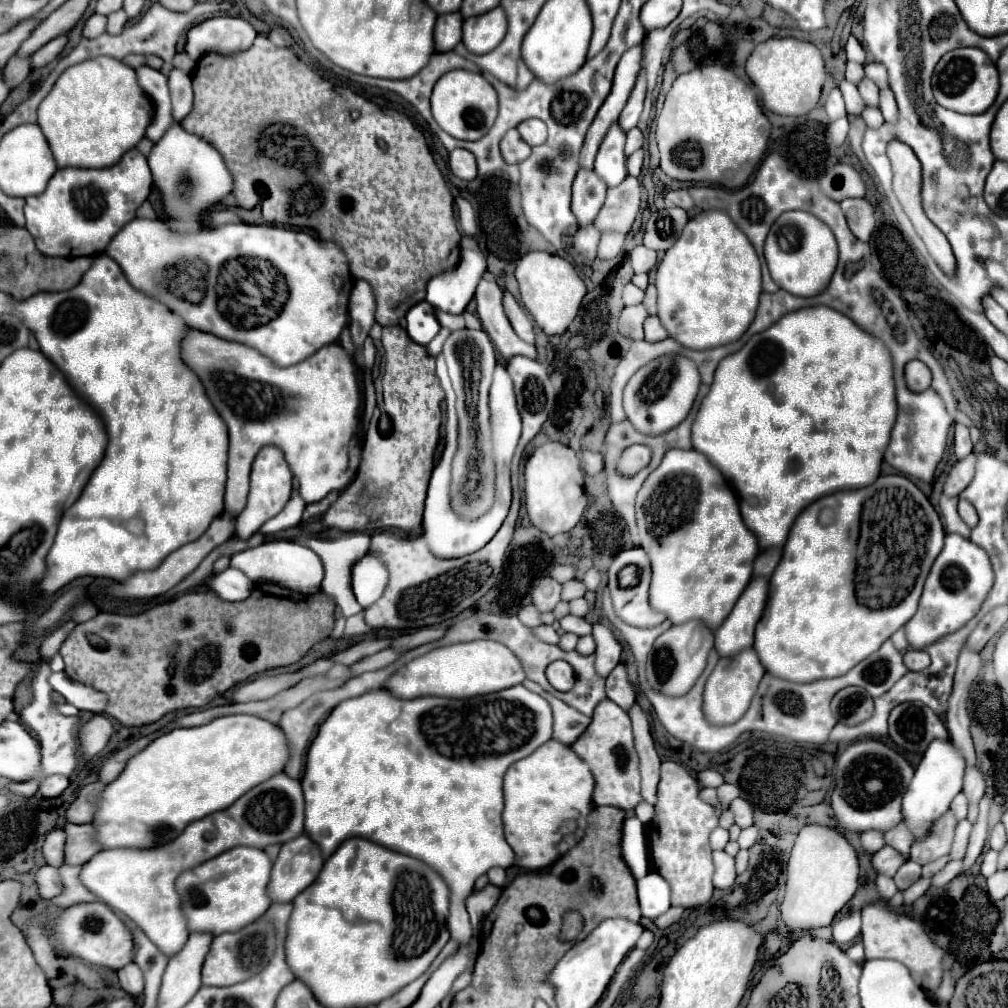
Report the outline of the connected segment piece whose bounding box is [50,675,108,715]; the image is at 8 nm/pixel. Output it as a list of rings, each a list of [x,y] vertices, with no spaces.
[[[50,677],[50,685],[54,691],[58,691],[68,703],[78,707],[80,711],[90,711],[96,715],[102,715],[108,707],[108,697],[88,685],[82,685],[78,681],[72,681],[70,677]]]

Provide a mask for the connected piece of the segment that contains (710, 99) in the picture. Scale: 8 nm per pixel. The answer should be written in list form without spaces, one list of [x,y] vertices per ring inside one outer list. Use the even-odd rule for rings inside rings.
[[[706,65],[680,75],[666,95],[664,107],[656,117],[656,141],[662,155],[660,167],[678,181],[708,181],[738,189],[748,183],[750,175],[764,157],[770,139],[770,121],[762,113],[754,89],[724,65]]]

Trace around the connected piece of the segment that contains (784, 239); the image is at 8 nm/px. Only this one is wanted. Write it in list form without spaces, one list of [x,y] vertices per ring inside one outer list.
[[[788,211],[782,213],[772,225],[764,247],[764,257],[770,275],[780,289],[798,297],[812,297],[822,293],[830,283],[838,263],[838,245],[830,227],[826,227],[818,217],[806,211]]]

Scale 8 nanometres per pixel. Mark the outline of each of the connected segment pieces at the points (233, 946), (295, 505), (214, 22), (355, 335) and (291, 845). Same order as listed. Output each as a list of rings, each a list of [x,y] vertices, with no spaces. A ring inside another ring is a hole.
[[[268,919],[254,921],[234,933],[216,935],[202,967],[202,985],[228,987],[228,985],[236,985],[238,981],[246,981],[246,977],[260,973],[270,963],[270,957],[274,957],[274,951],[276,951],[276,929]],[[258,943],[260,943],[260,969],[258,969]]]
[[[292,497],[278,515],[262,525],[259,532],[264,535],[270,535],[290,527],[296,527],[300,523],[304,507],[306,507],[306,503],[300,497]]]
[[[214,17],[188,31],[186,53],[198,61],[206,53],[246,51],[256,39],[256,29],[242,17]]]
[[[356,281],[350,295],[350,333],[356,347],[362,347],[372,325],[376,323],[374,313],[376,313],[376,299],[370,283]]]
[[[302,833],[294,841],[284,843],[274,863],[268,887],[272,901],[292,901],[302,889],[314,883],[314,877],[318,877],[322,865],[322,851],[306,833]]]

